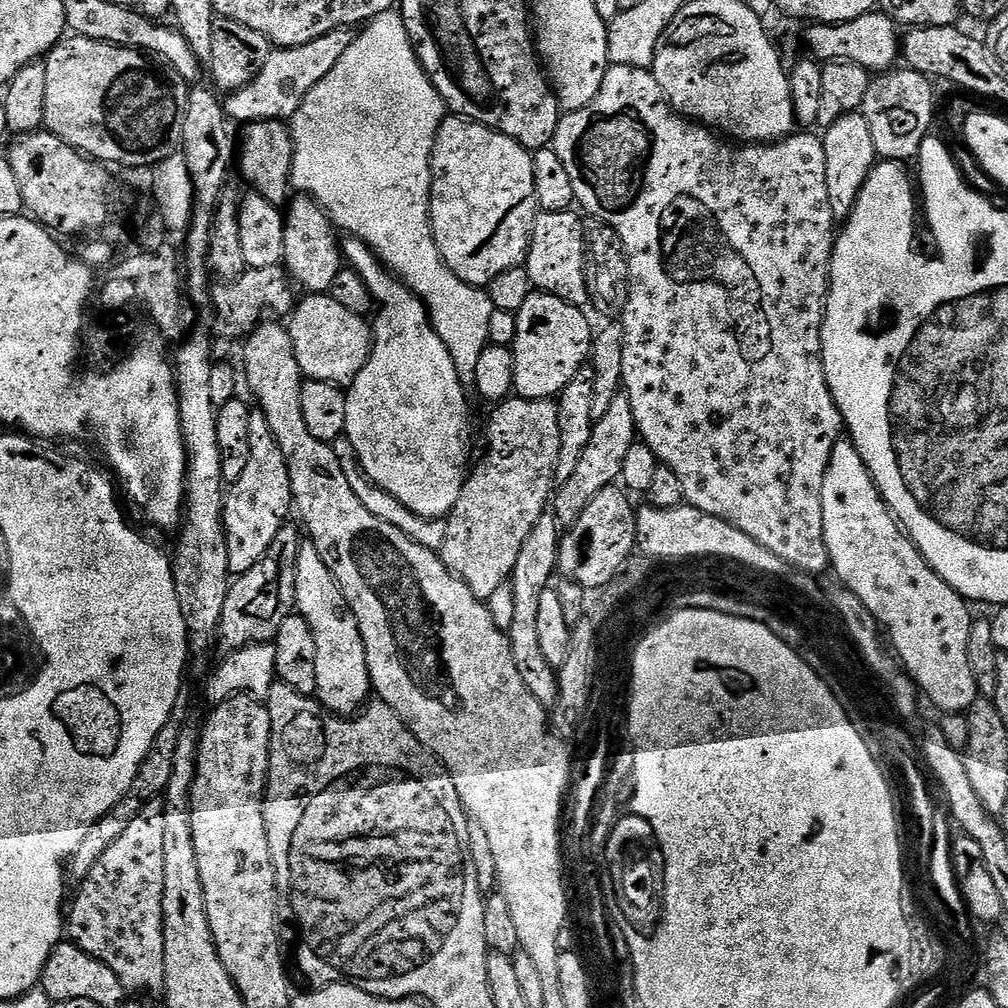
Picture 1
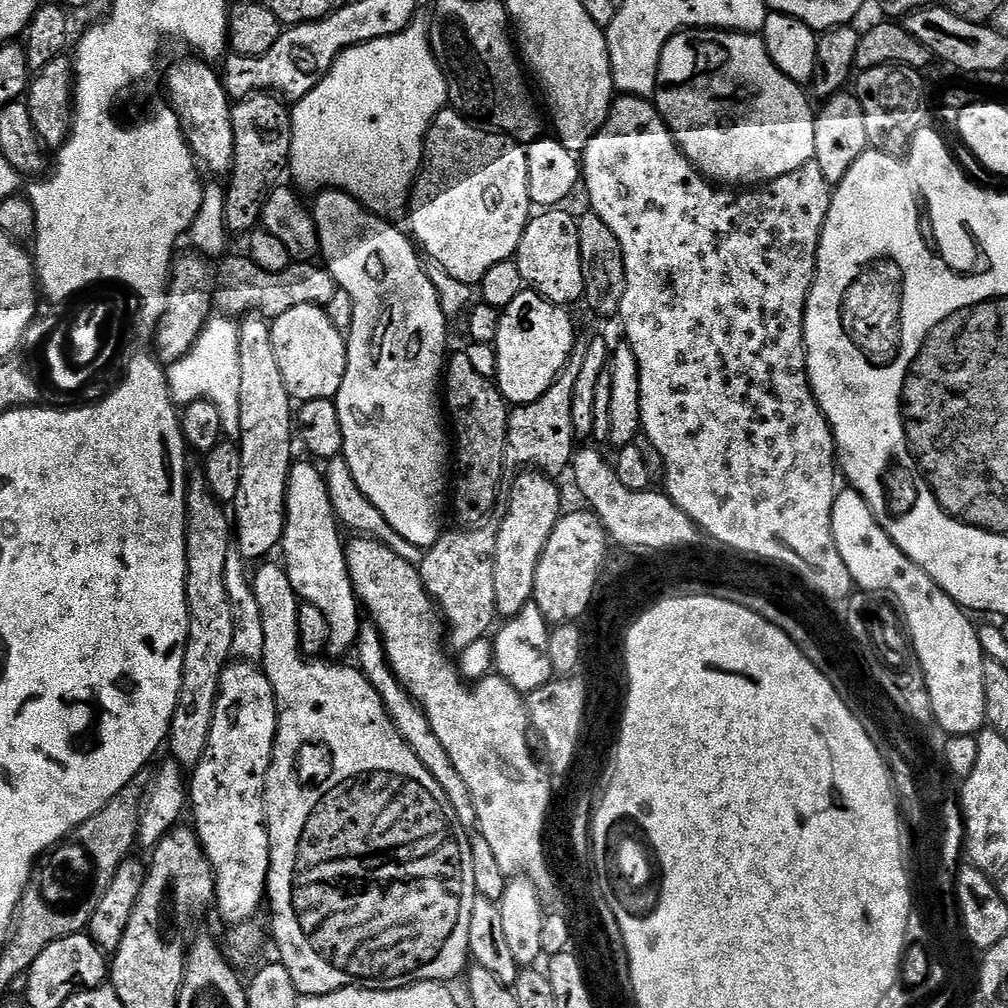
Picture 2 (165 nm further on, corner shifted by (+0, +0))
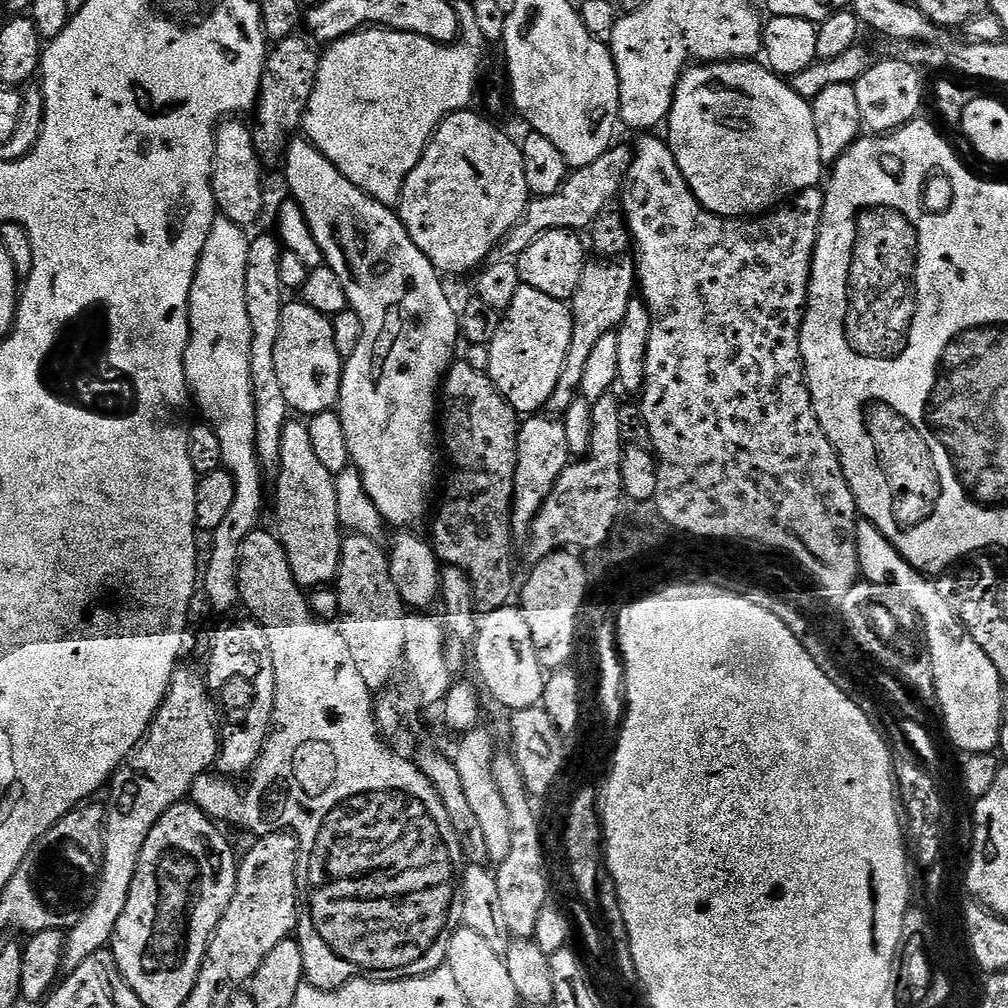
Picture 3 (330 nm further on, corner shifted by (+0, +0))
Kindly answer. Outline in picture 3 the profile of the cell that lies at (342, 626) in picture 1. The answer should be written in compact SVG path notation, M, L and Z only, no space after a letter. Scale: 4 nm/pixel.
M292 418L284 426L284 433L280 439L280 485L276 488L276 516L280 519L278 539L288 556L288 565L292 576L301 589L311 590L321 586L328 586L336 579L336 571L340 569L340 549L342 547L342 529L338 510L336 509L336 494L330 473L322 462L318 462L318 454L314 454L308 425L303 419Z

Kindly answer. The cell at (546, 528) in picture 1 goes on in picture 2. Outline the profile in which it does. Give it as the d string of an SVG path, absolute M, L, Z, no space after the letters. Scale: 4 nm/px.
M520 470L515 473L516 481L512 489L507 489L508 505L504 508L504 517L496 528L496 549L494 550L494 602L497 613L507 618L516 616L522 606L533 603L534 574L538 570L538 562L542 558L542 550L546 550L546 542L550 534L554 534L554 526L560 521L560 488L555 479L535 470Z

